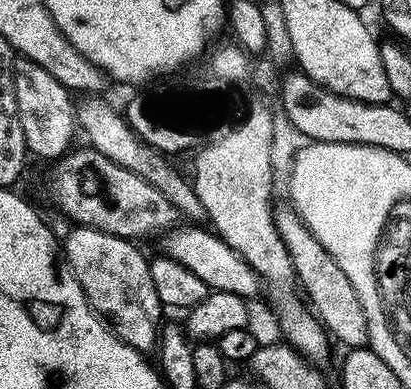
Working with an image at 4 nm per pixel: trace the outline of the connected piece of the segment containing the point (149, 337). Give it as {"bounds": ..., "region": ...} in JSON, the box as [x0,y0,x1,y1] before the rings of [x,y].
{"bounds":[63,225,163,352],"region":[[[74,225],[73,229],[63,240],[63,258],[68,269],[81,284],[86,294],[87,302],[94,307],[97,314],[103,317],[108,326],[115,331],[118,338],[129,344],[134,350],[144,352],[154,351],[160,339],[161,312],[163,305],[157,290],[153,285],[153,276],[150,275],[150,259],[136,247],[132,239],[117,237],[92,226]]]}

